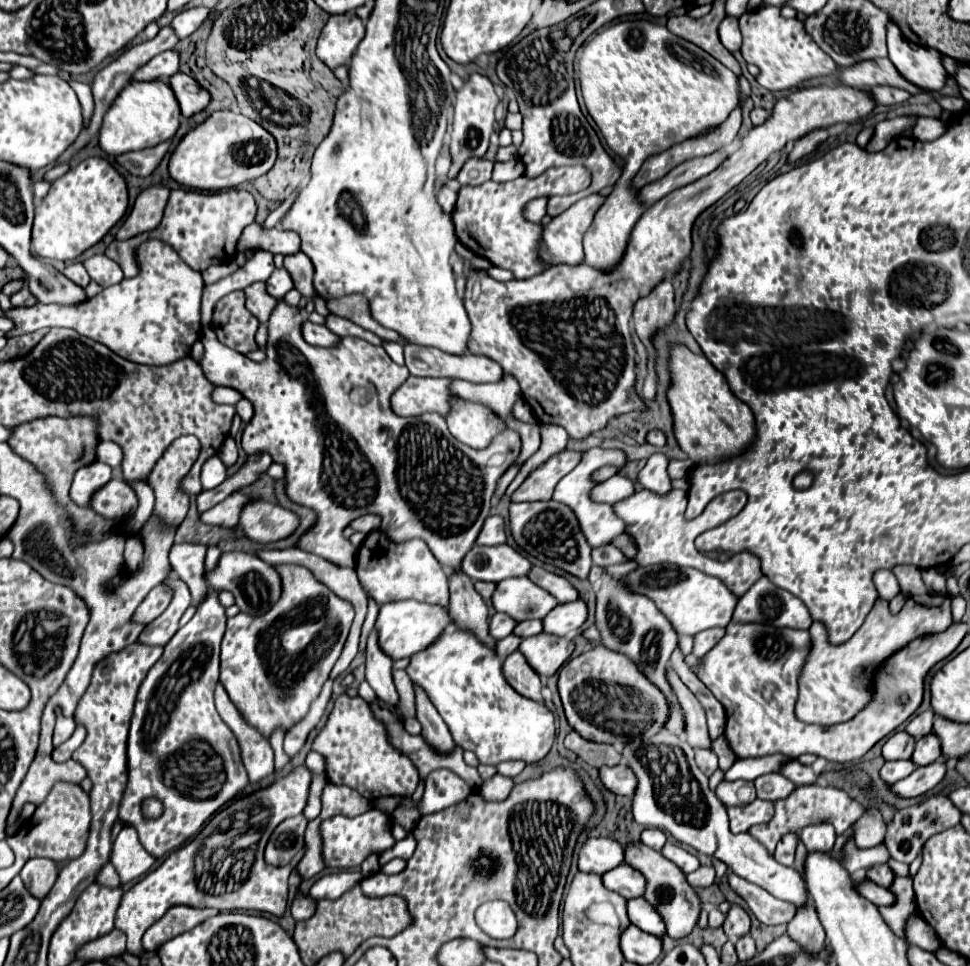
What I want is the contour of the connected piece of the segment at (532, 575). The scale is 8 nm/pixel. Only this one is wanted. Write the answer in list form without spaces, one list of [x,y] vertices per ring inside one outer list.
[[[531,567],[531,571],[527,573],[527,577],[535,585],[539,585],[541,589],[549,591],[557,601],[573,601],[573,599],[579,597],[577,591],[575,591],[575,587],[567,579],[551,573],[551,571],[545,571],[541,567]]]

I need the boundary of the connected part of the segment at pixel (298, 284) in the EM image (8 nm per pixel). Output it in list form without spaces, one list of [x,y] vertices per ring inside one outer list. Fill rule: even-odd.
[[[295,253],[295,255],[287,255],[285,257],[285,269],[289,271],[295,289],[303,295],[303,297],[313,297],[315,289],[313,289],[313,263],[305,257],[305,253]]]

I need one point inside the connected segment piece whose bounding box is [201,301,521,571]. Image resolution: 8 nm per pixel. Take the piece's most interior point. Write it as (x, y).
(423, 483)

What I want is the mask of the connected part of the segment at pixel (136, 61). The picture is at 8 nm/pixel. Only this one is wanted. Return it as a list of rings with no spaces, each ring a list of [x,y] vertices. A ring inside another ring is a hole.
[[[167,25],[167,27],[163,27],[163,29],[159,31],[159,35],[157,35],[155,39],[145,41],[145,43],[139,43],[139,45],[135,45],[135,47],[123,51],[115,61],[111,61],[107,67],[103,67],[103,69],[95,75],[95,81],[93,81],[93,85],[91,85],[91,89],[93,89],[93,97],[95,97],[95,113],[93,113],[93,117],[91,117],[91,125],[89,125],[87,129],[81,131],[81,135],[79,135],[77,141],[75,141],[75,145],[73,145],[71,149],[67,149],[67,153],[65,153],[59,161],[69,161],[69,159],[71,159],[71,157],[73,157],[83,145],[87,145],[87,141],[91,139],[91,135],[99,131],[101,121],[103,121],[103,115],[105,115],[105,109],[111,107],[111,103],[115,101],[117,93],[119,93],[119,91],[131,81],[131,73],[133,73],[135,69],[143,67],[143,65],[145,65],[147,61],[151,61],[155,55],[159,55],[159,53],[163,53],[163,51],[167,51],[167,49],[173,49],[177,43],[179,43],[177,33],[171,29],[171,25]]]

